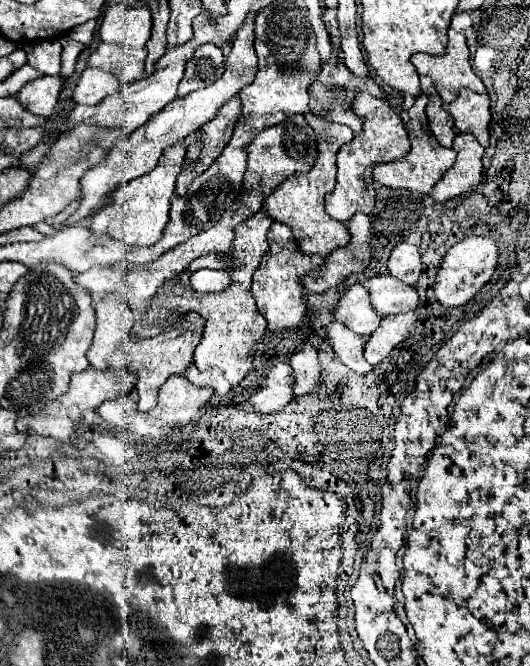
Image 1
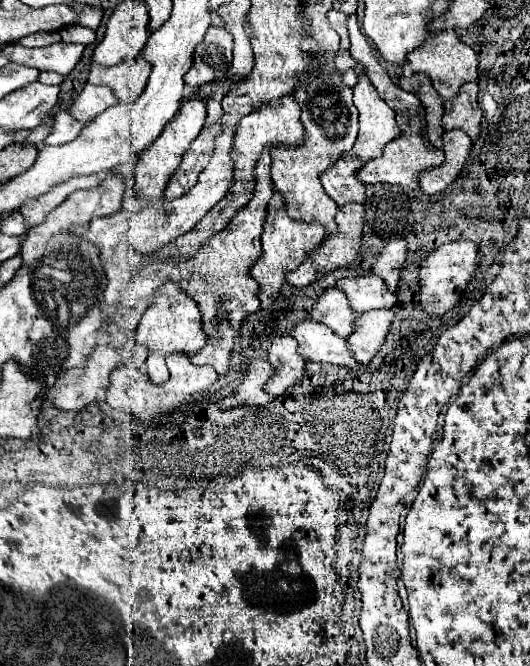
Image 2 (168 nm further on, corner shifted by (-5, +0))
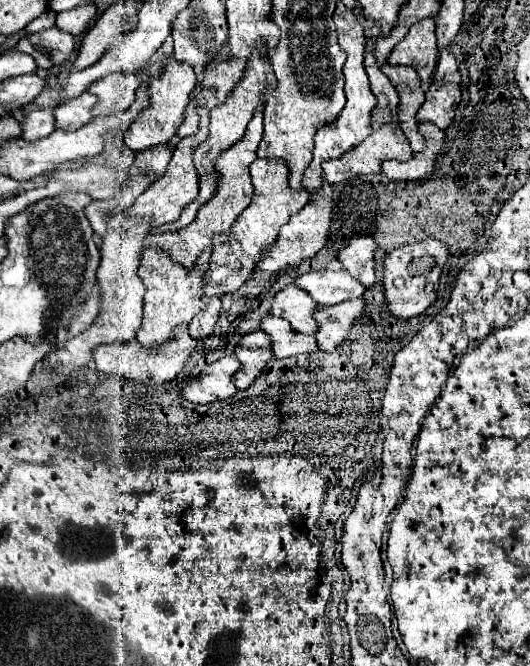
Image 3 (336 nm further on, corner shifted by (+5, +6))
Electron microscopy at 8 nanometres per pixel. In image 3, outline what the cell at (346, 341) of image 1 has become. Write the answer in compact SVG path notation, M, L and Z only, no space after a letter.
M267 316L261 320L261 330L271 334L273 340L273 354L277 358L289 358L297 354L313 354L321 348L315 342L315 336L311 334L297 334L289 322L277 316Z

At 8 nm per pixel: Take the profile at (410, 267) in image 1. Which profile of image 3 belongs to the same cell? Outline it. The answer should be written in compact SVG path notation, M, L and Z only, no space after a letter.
M359 236L359 238L351 238L347 248L343 248L337 258L343 264L343 270L347 270L361 284L373 288L377 282L375 250L377 250L377 242L371 236L367 236L367 238Z

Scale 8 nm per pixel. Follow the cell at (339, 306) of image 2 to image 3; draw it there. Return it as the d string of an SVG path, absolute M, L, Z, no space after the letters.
M291 284L275 294L271 314L285 318L297 332L317 334L317 322L313 318L317 308L319 308L317 302L313 302L309 294L305 294L303 290L297 290L297 286Z

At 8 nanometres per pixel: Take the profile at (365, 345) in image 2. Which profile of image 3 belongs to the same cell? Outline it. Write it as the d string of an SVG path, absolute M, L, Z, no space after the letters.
M353 298L335 306L323 306L317 310L315 320L319 324L317 344L325 352L337 350L345 338L351 334L355 322L361 318L367 302L363 298Z

